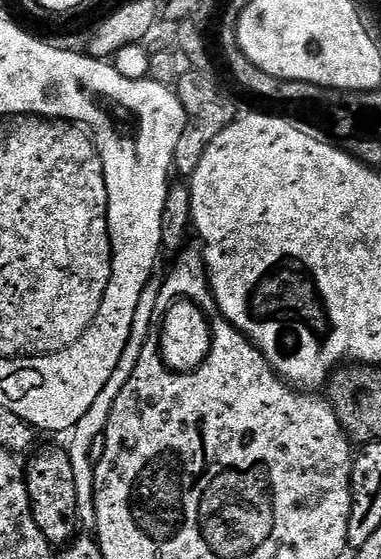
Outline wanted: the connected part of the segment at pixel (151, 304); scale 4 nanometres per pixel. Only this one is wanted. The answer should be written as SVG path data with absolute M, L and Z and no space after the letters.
M155 272L151 279L148 280L147 286L144 287L143 295L139 300L139 306L136 307L135 320L132 323L131 338L128 339L127 346L124 347L124 352L119 360L118 366L112 371L111 378L108 379L103 391L100 392L99 397L95 398L95 402L91 404L91 408L87 414L83 416L76 423L76 426L69 426L66 430L61 430L54 433L53 444L54 447L63 449L65 453L71 458L71 466L75 475L75 488L76 488L76 508L78 515L91 516L94 512L94 470L96 465L91 459L93 442L95 438L104 433L108 416L110 415L111 408L115 399L123 390L123 386L127 384L127 380L134 373L135 365L139 359L139 355L143 348L150 343L152 339L151 328L155 320L156 312L159 312L159 294L163 286L164 275Z

